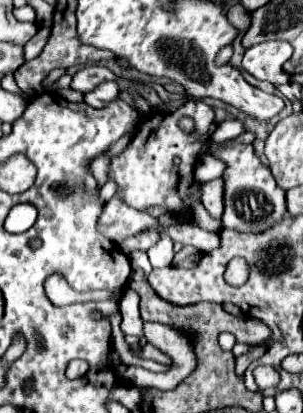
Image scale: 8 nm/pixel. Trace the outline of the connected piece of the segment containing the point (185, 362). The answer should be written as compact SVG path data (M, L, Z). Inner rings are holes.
M144 323L144 339L162 353L170 355L172 365L164 373L152 373L146 369L128 369L122 375L124 383L166 391L174 389L194 371L196 367L194 347L190 345L190 337L186 337L184 333L178 333L176 329L162 323Z

